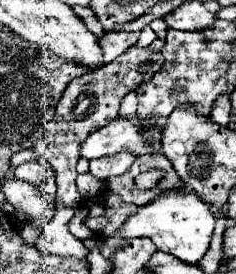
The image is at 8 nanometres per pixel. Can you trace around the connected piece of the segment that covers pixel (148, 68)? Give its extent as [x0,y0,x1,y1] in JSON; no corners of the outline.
[33,48,165,206]

